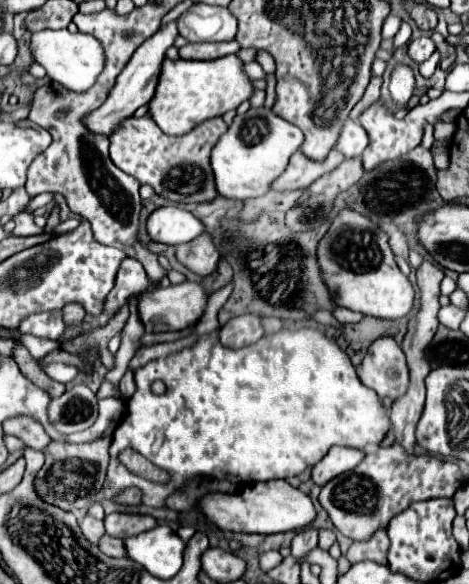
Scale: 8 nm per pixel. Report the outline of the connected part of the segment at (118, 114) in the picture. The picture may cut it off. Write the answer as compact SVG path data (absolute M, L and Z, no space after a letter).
M172 20L166 26L162 26L154 36L150 36L132 54L132 60L126 64L124 72L120 74L120 80L116 80L116 88L112 88L112 92L106 98L106 102L96 112L90 112L88 118L84 118L84 122L88 124L88 128L92 128L94 132L100 132L100 134L110 136L112 130L120 124L120 118L132 116L138 106L148 104L152 100L152 96L156 92L156 86L160 82L160 68L162 68L162 62L166 60L166 50L170 46L174 46L176 36L178 36L178 28L176 28L176 20Z

